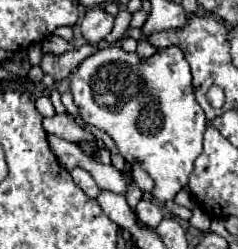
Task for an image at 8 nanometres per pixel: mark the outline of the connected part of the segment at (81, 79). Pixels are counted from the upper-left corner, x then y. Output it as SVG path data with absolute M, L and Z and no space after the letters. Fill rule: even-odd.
M108 45L86 57L70 75L70 91L82 119L88 125L106 131L114 139L118 151L126 161L144 163L144 171L154 181L152 195L160 203L172 201L186 187L188 175L194 169L194 161L202 153L202 133L206 127L206 117L192 95L190 79L192 77L188 61L178 47L154 53L150 59L140 59L136 53L126 53L118 45Z

